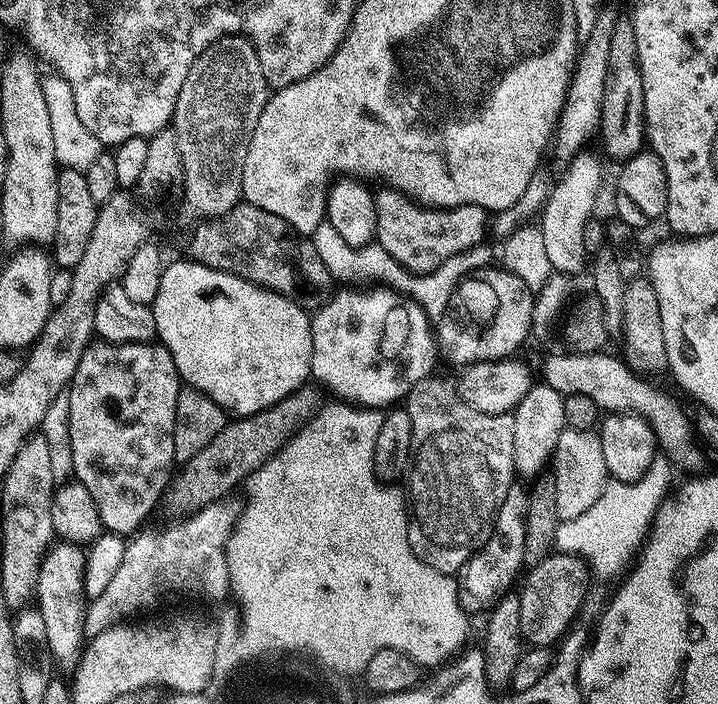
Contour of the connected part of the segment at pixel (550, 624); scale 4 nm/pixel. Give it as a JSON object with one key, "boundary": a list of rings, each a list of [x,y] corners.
{"boundary":[[[562,551],[527,569],[523,577],[524,589],[519,589],[518,595],[522,630],[529,645],[555,645],[573,627],[572,619],[579,614],[588,596],[588,570],[589,565],[583,556]]]}

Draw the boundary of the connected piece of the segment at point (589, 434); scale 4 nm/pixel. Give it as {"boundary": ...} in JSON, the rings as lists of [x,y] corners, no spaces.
{"boundary":[[[565,426],[562,434],[558,434],[558,446],[550,461],[550,472],[555,479],[557,514],[560,520],[578,518],[578,514],[590,510],[590,506],[598,502],[598,497],[610,479],[599,435],[586,428]]]}

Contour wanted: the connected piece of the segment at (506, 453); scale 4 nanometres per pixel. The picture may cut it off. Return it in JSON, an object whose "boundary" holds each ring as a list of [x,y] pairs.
{"boundary":[[[439,374],[425,376],[422,382],[418,382],[418,386],[414,386],[414,390],[410,390],[410,394],[406,397],[406,410],[410,414],[410,430],[412,431],[412,454],[406,473],[406,485],[408,484],[408,488],[406,487],[406,507],[409,515],[408,541],[414,550],[414,554],[422,562],[434,566],[434,570],[439,572],[456,574],[459,573],[460,567],[490,538],[498,510],[502,506],[510,486],[514,483],[516,466],[514,462],[514,418],[507,412],[497,416],[487,416],[470,406],[466,406],[460,401],[460,396],[456,393],[455,387],[451,383],[447,384]]]}

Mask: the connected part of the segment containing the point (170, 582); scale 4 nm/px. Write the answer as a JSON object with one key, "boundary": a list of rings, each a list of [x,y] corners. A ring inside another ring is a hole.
{"boundary":[[[217,502],[206,506],[198,514],[172,522],[169,528],[160,528],[157,532],[142,530],[124,545],[122,563],[114,573],[114,578],[106,582],[106,590],[102,594],[91,597],[84,613],[85,631],[94,637],[111,624],[119,624],[131,612],[139,608],[148,608],[163,592],[185,592],[188,596],[201,596],[204,600],[220,600],[229,595],[228,586],[228,535],[232,532],[234,512],[227,508],[227,503]]]}

